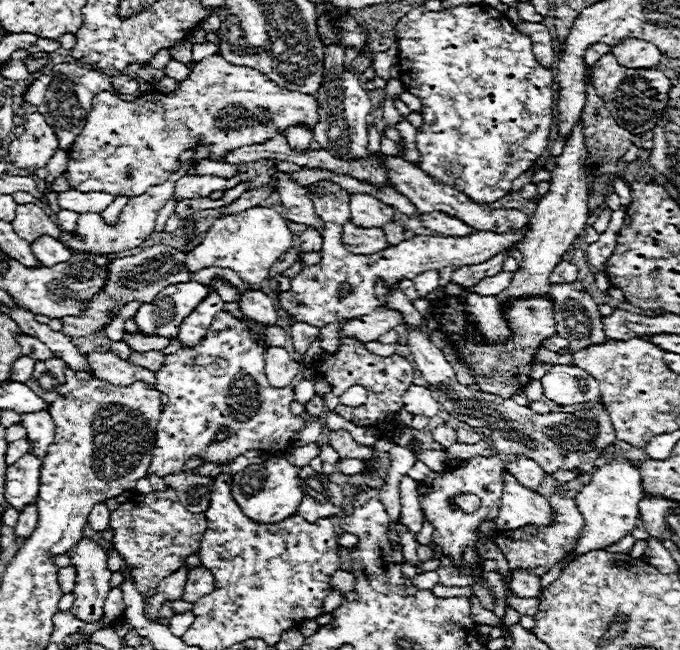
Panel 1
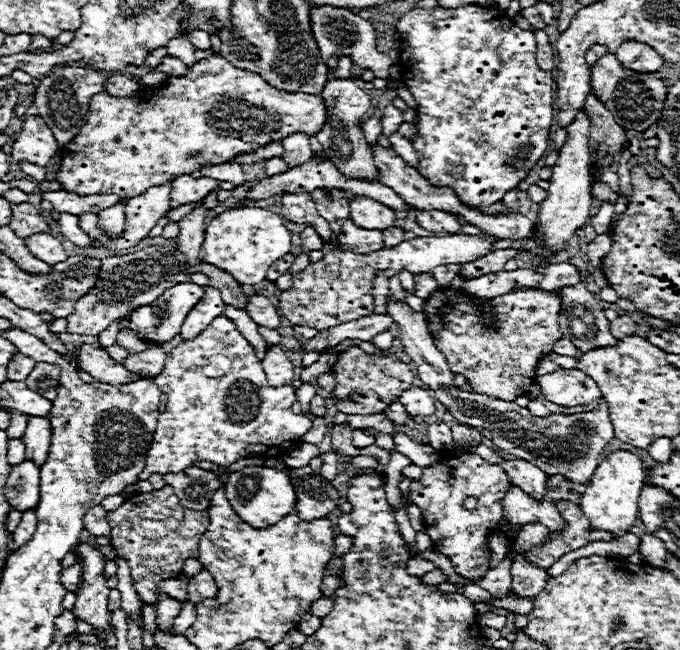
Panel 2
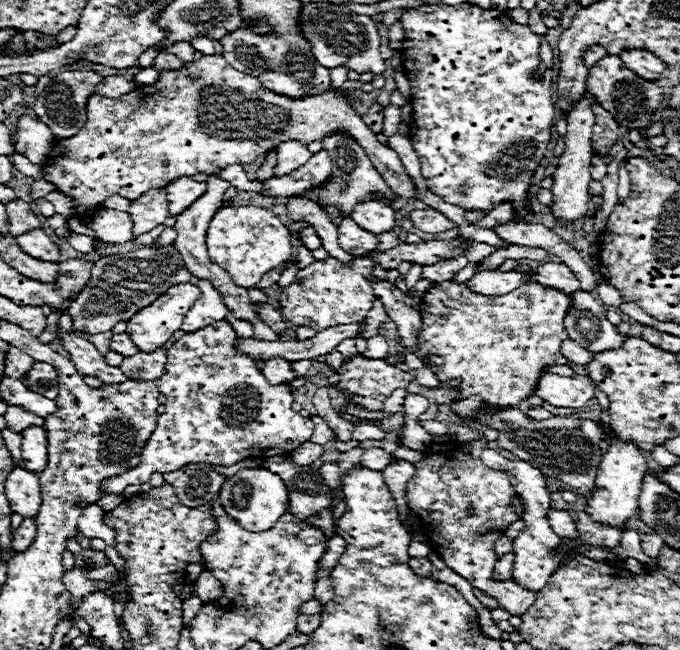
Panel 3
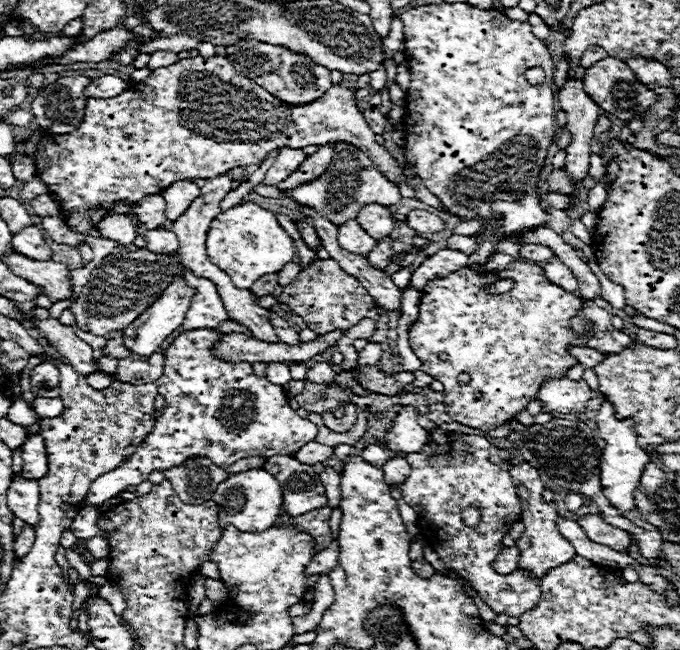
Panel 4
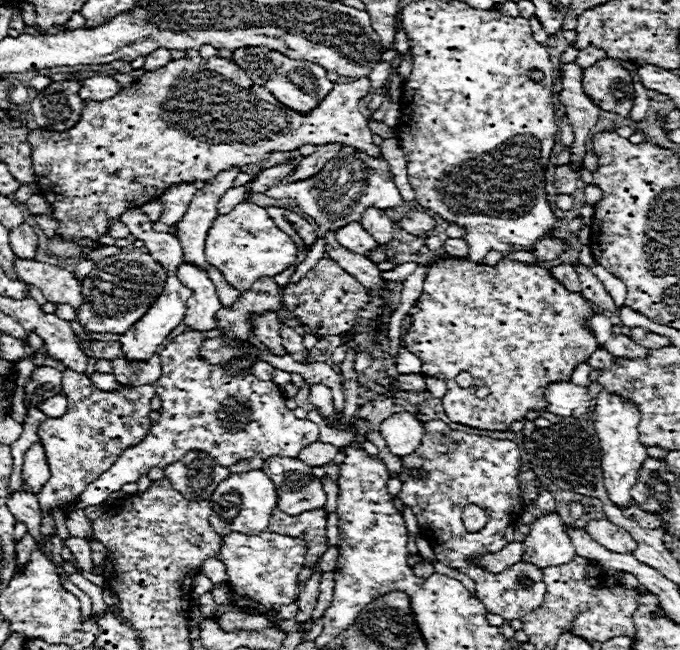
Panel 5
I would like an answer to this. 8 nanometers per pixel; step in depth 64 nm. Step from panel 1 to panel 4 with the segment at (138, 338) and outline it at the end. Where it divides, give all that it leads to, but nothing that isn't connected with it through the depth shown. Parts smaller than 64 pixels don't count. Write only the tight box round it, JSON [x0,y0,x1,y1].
[104,338,132,358]

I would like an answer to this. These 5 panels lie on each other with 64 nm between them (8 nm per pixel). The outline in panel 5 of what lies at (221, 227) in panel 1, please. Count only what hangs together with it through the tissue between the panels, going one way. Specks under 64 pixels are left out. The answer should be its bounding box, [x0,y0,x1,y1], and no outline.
[206,202,298,292]

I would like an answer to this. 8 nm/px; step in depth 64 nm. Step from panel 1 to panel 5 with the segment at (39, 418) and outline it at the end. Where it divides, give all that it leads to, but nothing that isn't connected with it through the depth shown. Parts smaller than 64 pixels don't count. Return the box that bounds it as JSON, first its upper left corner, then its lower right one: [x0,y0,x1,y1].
[22,442,50,492]

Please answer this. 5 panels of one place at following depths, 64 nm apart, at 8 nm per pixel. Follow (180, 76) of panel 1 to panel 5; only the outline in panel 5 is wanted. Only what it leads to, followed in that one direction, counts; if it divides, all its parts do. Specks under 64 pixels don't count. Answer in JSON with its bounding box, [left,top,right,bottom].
[144,48,172,70]

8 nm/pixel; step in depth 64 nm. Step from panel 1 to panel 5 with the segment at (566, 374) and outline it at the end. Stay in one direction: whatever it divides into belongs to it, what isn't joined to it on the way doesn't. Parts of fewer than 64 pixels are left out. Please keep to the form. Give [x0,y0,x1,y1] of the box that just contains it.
[544,382,590,416]

